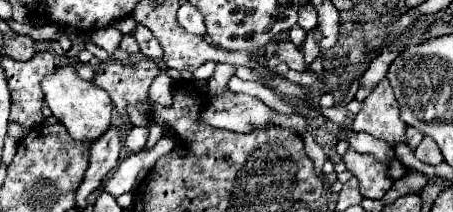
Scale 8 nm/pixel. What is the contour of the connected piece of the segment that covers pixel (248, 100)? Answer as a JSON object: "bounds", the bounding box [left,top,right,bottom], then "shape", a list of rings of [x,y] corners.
{"bounds":[199,63,307,134],"shape":[[[218,63],[213,76],[207,80],[209,86],[209,94],[207,94],[207,106],[199,116],[201,124],[213,126],[213,128],[225,128],[225,130],[233,130],[233,132],[251,132],[257,130],[261,126],[269,126],[275,124],[279,128],[287,128],[295,134],[303,134],[307,130],[307,122],[303,116],[285,116],[279,114],[271,108],[267,108],[259,98],[249,96],[249,94],[233,94],[229,92],[227,83],[229,78],[235,74],[235,67],[227,63]]]}

